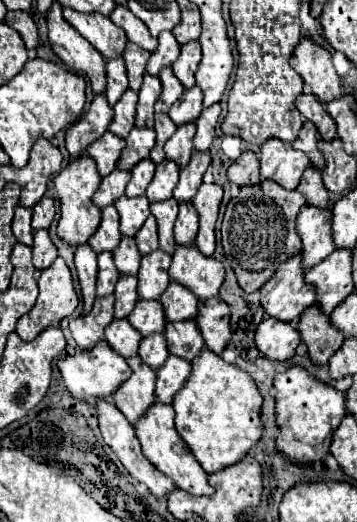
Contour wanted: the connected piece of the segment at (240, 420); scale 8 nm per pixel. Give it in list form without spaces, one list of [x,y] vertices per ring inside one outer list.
[[[202,349],[200,355],[196,359],[192,359],[192,371],[184,383],[184,387],[174,395],[174,427],[178,431],[178,435],[182,437],[182,441],[188,445],[188,449],[192,451],[192,455],[196,457],[196,461],[204,467],[206,473],[216,473],[228,465],[234,465],[236,461],[240,461],[248,449],[260,439],[262,435],[262,423],[260,423],[260,407],[262,407],[262,395],[256,389],[254,379],[242,371],[236,365],[226,363],[220,355],[212,353],[210,349]]]

